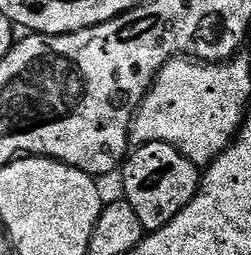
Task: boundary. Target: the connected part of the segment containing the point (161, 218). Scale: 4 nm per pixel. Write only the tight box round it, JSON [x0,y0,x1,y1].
[121,142,200,233]

